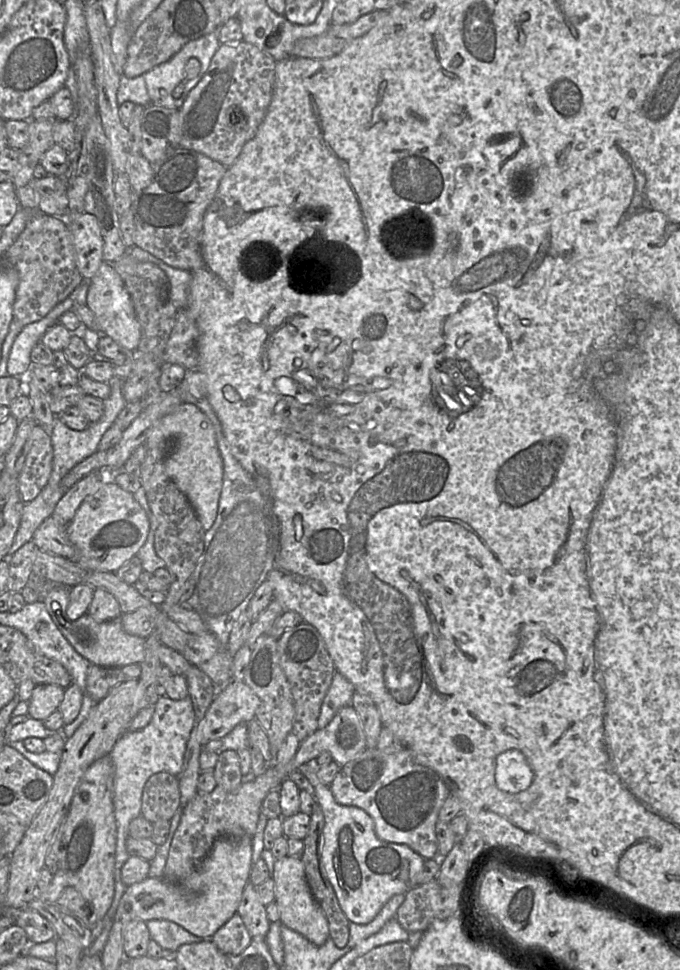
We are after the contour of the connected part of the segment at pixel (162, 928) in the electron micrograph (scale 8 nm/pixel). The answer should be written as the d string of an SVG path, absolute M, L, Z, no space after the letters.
M148 920L146 925L151 939L164 949L176 951L184 944L198 943L204 940L204 938L196 936L168 920Z

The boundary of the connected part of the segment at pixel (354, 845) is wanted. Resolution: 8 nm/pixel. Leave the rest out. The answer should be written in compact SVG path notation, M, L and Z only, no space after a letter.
M306 764L299 766L297 771L301 772L314 786L314 797L325 819L322 838L318 845L321 874L331 885L347 919L352 923L368 924L393 896L405 895L409 889L417 886L416 877L424 870L425 859L405 844L380 840L375 833L374 822L369 814L360 808L344 806L336 802L329 787L319 782L316 770Z

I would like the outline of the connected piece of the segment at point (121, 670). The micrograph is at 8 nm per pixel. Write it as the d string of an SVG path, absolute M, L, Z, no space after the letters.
M92 664L87 671L86 693L95 702L103 700L117 685L138 679L141 675L140 664L119 667L102 667Z

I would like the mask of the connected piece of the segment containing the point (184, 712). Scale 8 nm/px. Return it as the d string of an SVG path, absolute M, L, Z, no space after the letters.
M162 695L154 705L154 713L149 724L137 731L128 731L115 743L110 757L114 766L113 804L117 826L117 842L115 854L114 882L115 894L112 905L104 919L104 927L112 926L113 916L125 891L121 878L121 869L130 857L126 849L129 837L129 825L141 815L141 807L147 783L158 773L168 772L181 776L186 769L186 757L196 739L199 719L195 714L189 697L173 700Z

